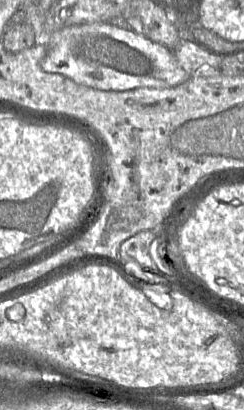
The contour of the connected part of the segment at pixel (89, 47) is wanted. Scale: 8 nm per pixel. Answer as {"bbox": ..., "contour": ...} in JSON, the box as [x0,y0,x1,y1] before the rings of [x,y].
{"bbox":[41,23,194,92],"contour":[[[110,23],[71,25],[53,32],[41,67],[45,72],[61,74],[77,84],[116,92],[170,88],[187,81],[194,74],[182,69],[171,49]]]}

